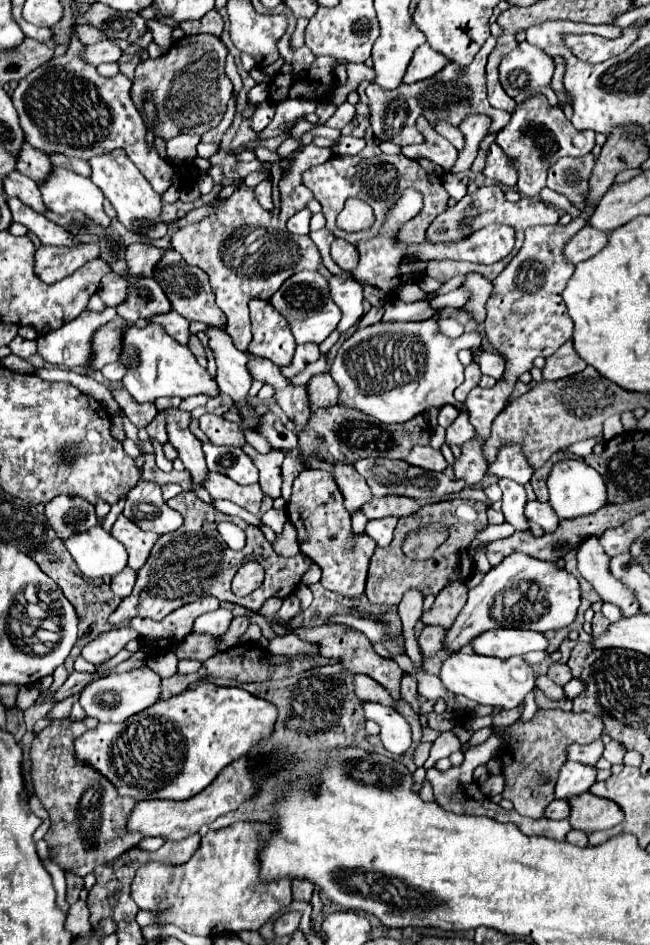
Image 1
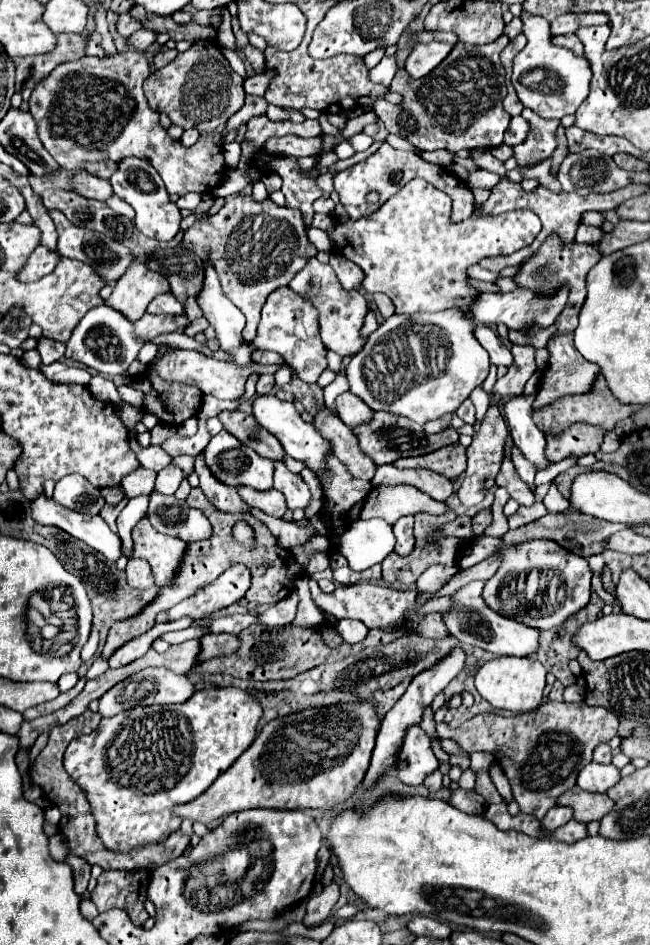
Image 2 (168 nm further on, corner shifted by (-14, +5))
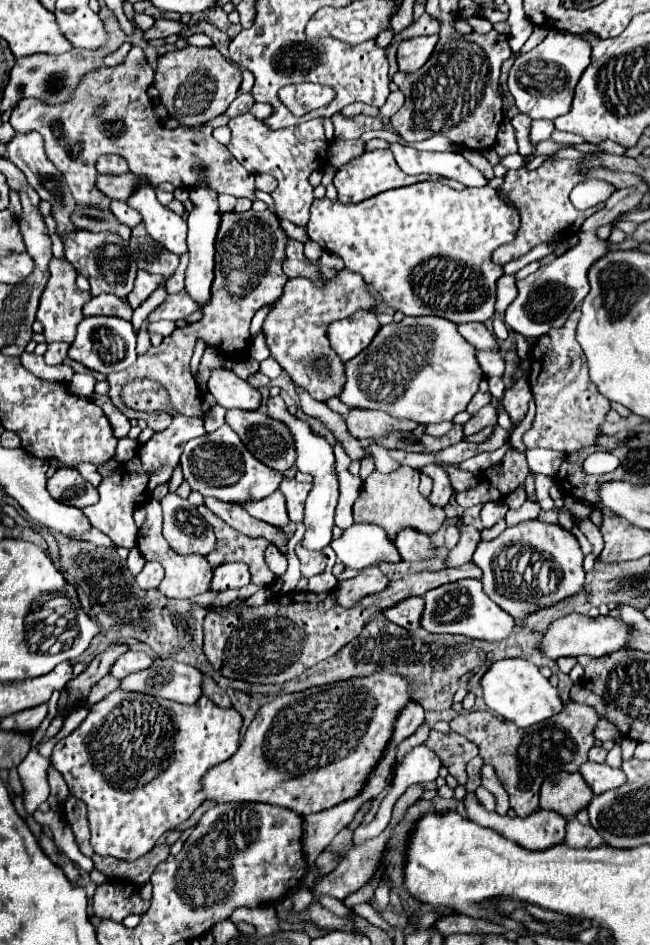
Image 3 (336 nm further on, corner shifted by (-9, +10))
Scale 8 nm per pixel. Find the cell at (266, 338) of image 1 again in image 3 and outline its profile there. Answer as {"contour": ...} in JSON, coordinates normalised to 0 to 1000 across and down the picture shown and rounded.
{"contour":[[[523,286],[514,294],[505,294],[495,305],[489,305],[474,294],[452,294],[440,298],[437,311],[422,322],[403,349],[409,353],[409,364],[418,379],[446,396],[446,400],[477,415],[480,421],[502,425],[523,419],[532,406],[529,383],[508,368],[505,345],[517,339],[535,337],[551,328],[572,328],[578,315],[566,307],[557,292],[538,286]]]}

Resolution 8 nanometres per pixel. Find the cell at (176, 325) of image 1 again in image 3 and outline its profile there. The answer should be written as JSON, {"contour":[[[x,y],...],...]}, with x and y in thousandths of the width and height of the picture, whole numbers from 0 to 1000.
{"contour":[[[212,286],[212,292],[209,292],[209,298],[206,298],[206,307],[197,311],[197,320],[203,326],[212,326],[243,303],[246,298],[255,298],[252,292],[240,292],[240,290],[231,290],[225,286]]]}

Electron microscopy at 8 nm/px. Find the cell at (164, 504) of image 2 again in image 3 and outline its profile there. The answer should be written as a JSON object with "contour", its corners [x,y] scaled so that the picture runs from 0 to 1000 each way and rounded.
{"contour":[[[258,523],[246,529],[252,540],[252,569],[274,586],[320,588],[332,580],[332,565],[326,557],[302,542],[302,538]]]}

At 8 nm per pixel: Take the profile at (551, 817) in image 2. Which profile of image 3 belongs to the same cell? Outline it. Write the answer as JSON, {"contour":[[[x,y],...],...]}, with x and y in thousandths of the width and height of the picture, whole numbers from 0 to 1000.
{"contour":[[[717,840],[714,855],[717,855],[717,859],[720,859],[720,863],[723,863],[726,870],[732,870],[738,874],[748,874],[748,876],[757,876],[766,883],[775,883],[782,889],[791,889],[794,893],[800,893],[809,899],[843,899],[843,897],[849,897],[855,893],[865,893],[868,891],[868,885],[871,885],[871,868],[865,863],[852,861],[849,857],[828,857],[828,859],[809,863],[809,866],[769,863],[763,859],[748,859],[738,853],[732,840]]]}

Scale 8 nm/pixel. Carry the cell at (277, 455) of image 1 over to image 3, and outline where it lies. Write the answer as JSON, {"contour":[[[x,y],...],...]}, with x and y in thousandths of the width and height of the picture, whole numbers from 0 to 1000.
{"contour":[[[440,508],[431,514],[431,521],[440,525],[443,533],[443,544],[449,552],[465,552],[468,550],[468,531],[474,521],[480,519],[480,512],[465,512],[455,508]]]}

